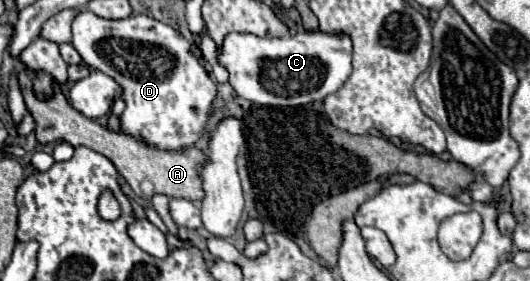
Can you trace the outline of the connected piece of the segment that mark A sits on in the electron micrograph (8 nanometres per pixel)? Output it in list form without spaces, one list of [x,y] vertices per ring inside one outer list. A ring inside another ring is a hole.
[[[20,71],[18,75],[18,83],[20,83],[20,91],[24,97],[24,103],[28,107],[28,111],[34,117],[36,123],[36,139],[46,145],[52,141],[66,141],[72,147],[88,147],[96,153],[102,153],[104,157],[108,157],[114,167],[118,169],[118,173],[128,181],[128,185],[140,193],[140,183],[144,179],[152,181],[156,187],[156,193],[164,193],[168,197],[178,197],[178,199],[188,199],[188,201],[202,201],[204,191],[202,191],[202,183],[198,177],[200,165],[204,163],[204,153],[196,147],[186,147],[182,151],[164,151],[158,147],[152,147],[148,143],[144,143],[142,139],[130,135],[130,133],[114,133],[106,127],[102,127],[98,121],[88,119],[84,115],[80,115],[76,109],[72,109],[66,101],[66,97],[62,95],[62,91],[56,87],[54,95],[48,99],[38,99],[34,93],[34,73],[32,71]]]

